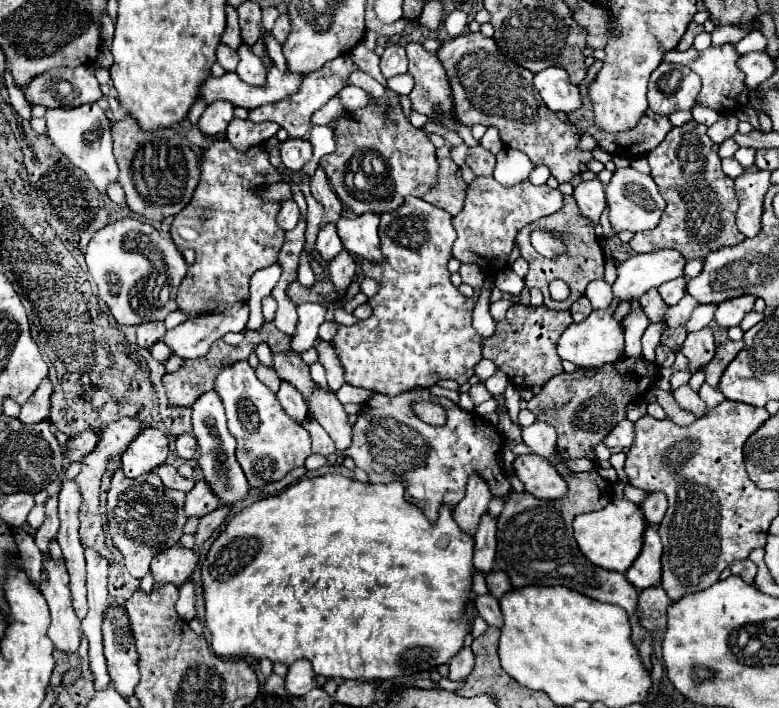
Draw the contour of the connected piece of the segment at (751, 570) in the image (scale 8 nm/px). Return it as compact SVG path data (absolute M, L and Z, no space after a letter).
M744 560L744 562L734 562L730 564L722 574L720 580L726 580L728 576L740 576L746 584L754 584L754 576L756 576L756 564L752 560Z

